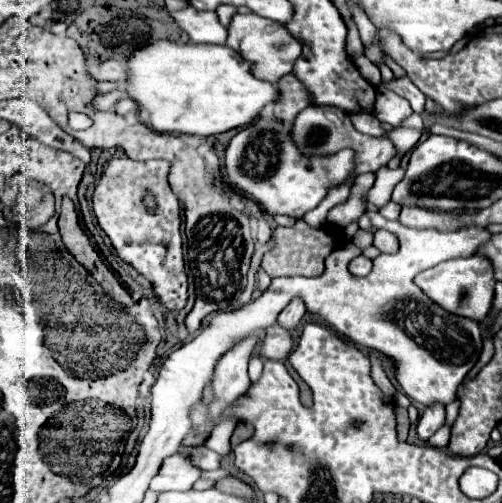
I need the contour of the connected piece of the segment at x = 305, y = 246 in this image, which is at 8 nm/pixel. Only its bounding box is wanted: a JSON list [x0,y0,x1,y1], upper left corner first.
[263,220,341,278]

